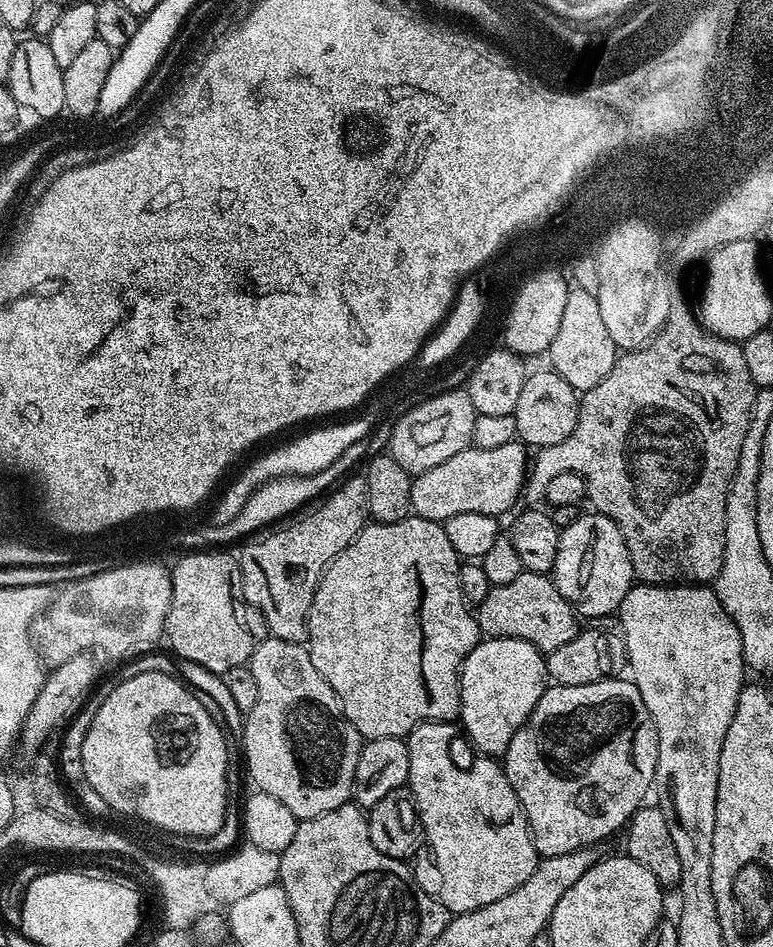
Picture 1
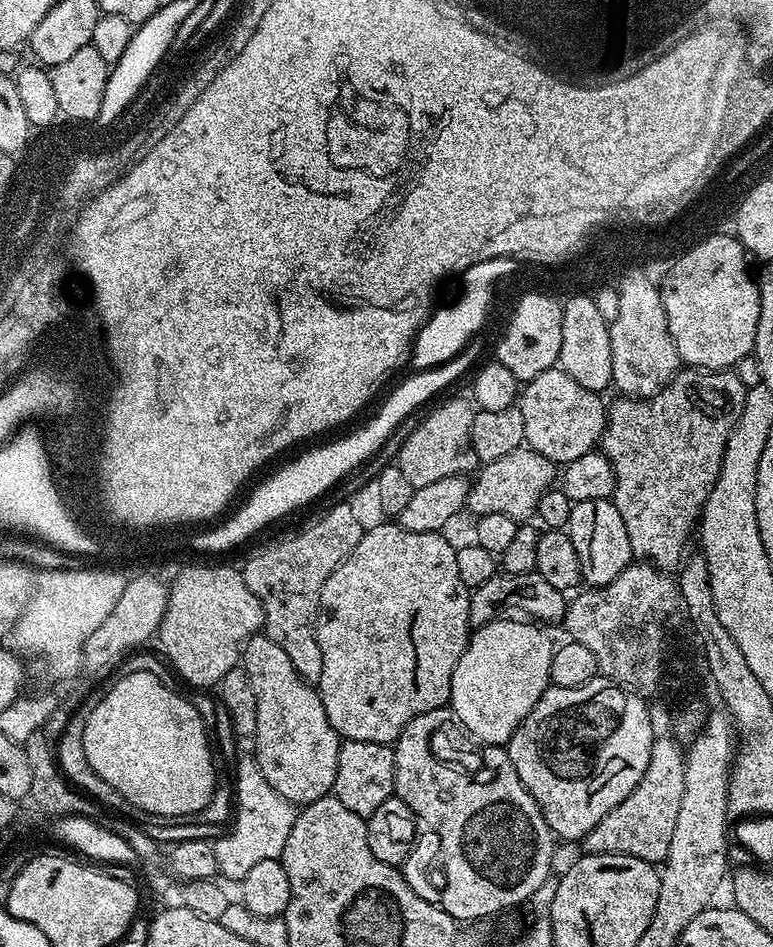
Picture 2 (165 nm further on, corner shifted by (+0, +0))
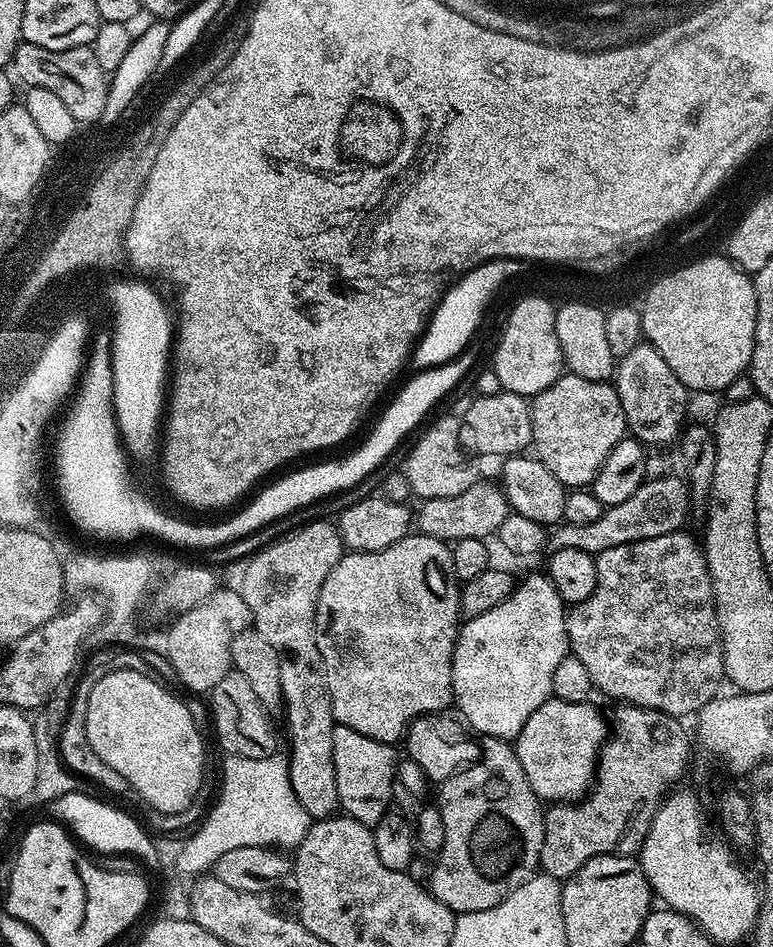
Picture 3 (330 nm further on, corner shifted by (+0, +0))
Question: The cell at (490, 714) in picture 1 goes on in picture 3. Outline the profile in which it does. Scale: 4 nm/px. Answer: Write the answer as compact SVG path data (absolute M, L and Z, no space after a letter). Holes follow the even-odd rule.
M536 572L521 584L519 581L494 610L465 619L459 625L452 655L452 698L455 707L460 707L459 715L469 729L481 737L515 741L522 726L526 726L526 718L552 696L554 669L569 652L564 599L554 590L554 582L547 574Z

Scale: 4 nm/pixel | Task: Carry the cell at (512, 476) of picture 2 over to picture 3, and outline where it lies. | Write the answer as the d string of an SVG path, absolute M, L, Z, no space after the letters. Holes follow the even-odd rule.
M477 482L470 490L462 490L462 494L454 494L454 498L434 498L425 500L419 505L414 516L414 524L419 535L438 538L445 542L455 542L462 538L478 538L484 540L488 536L495 537L499 533L502 522L506 522L510 511L508 499L499 483L484 484Z

